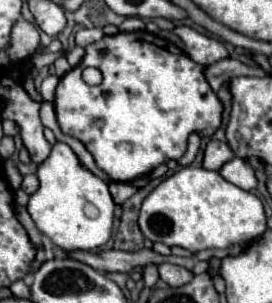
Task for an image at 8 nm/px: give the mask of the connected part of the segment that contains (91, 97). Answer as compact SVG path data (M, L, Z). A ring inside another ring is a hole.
M148 30L118 32L114 36L104 36L102 40L88 44L84 52L86 54L82 62L60 78L54 108L60 130L82 140L94 156L98 168L108 174L112 182L132 182L136 178L144 178L156 166L184 156L190 134L196 132L198 136L206 138L220 128L224 106L220 98L212 92L204 76L204 66L196 64L178 46L166 42L164 38L150 34ZM102 48L108 50L106 56L100 56L98 50ZM86 66L94 66L102 72L104 80L100 86L88 86L82 80L80 72Z

